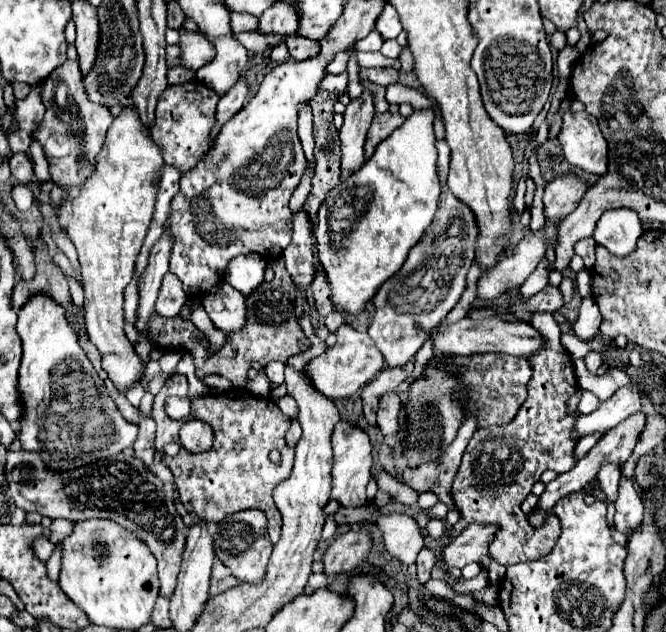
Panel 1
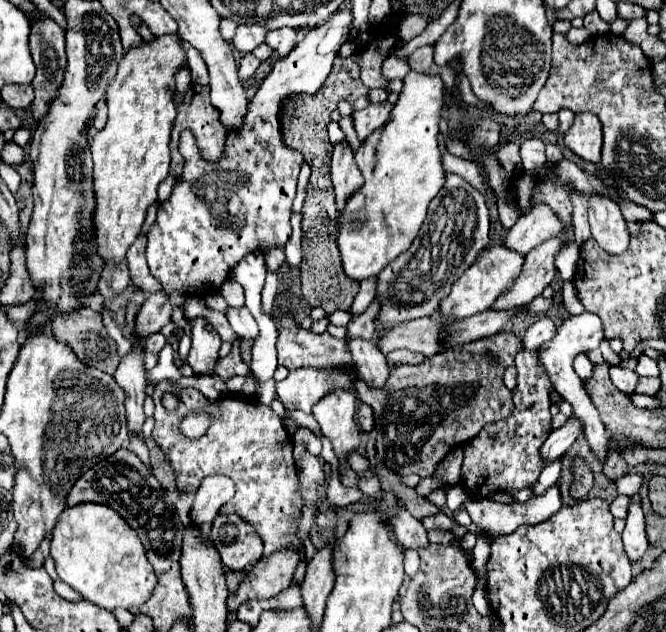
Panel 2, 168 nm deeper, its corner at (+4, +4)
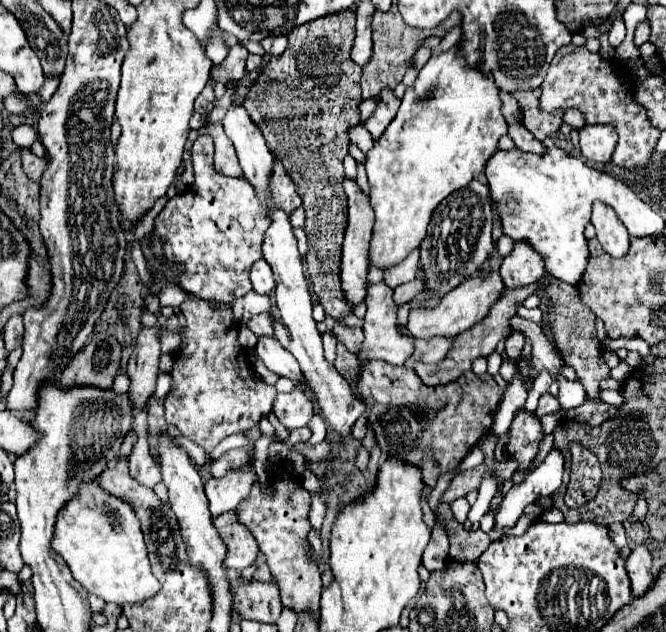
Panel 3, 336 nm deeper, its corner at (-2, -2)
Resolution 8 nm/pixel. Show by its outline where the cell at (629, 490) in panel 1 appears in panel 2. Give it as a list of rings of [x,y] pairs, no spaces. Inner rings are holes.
[[[632,500],[628,506],[626,528],[622,532],[622,544],[624,544],[624,550],[632,562],[640,560],[648,546],[648,538],[644,532],[644,512],[636,500]]]

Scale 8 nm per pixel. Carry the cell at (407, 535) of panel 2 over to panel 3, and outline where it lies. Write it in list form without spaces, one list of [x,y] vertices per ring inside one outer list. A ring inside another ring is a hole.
[[[436,522],[436,526],[432,530],[432,538],[424,550],[424,558],[422,558],[424,568],[430,572],[444,568],[444,564],[448,562],[448,548],[450,548],[450,544],[448,544],[446,528],[440,522]]]

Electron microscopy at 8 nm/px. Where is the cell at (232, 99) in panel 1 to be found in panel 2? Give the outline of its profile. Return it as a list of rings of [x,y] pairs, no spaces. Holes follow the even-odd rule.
[[[246,54],[242,60],[240,60],[240,68],[238,68],[238,74],[240,74],[240,80],[244,82],[244,80],[248,80],[254,72],[256,72],[256,68],[260,66],[260,60],[258,58],[254,58],[252,54]]]

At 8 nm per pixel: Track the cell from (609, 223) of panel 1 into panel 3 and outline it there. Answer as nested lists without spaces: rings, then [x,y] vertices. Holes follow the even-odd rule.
[[[604,202],[592,204],[592,224],[596,228],[598,242],[610,256],[620,258],[628,252],[630,234],[626,232],[626,226],[620,222],[616,212],[608,204]]]

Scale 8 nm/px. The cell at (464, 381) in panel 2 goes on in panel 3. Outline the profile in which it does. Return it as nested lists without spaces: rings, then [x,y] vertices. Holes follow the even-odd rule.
[[[380,360],[362,366],[358,388],[362,390],[368,408],[366,414],[382,454],[418,466],[424,450],[430,450],[442,472],[454,470],[466,452],[490,430],[504,394],[490,374],[480,378],[474,372],[466,372],[456,382],[430,388],[424,386],[410,368],[392,366]]]

